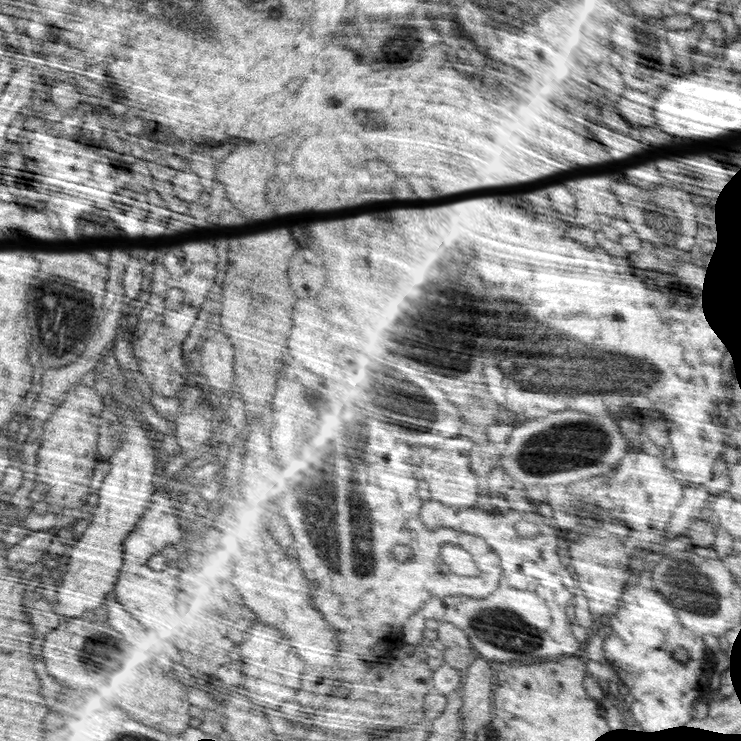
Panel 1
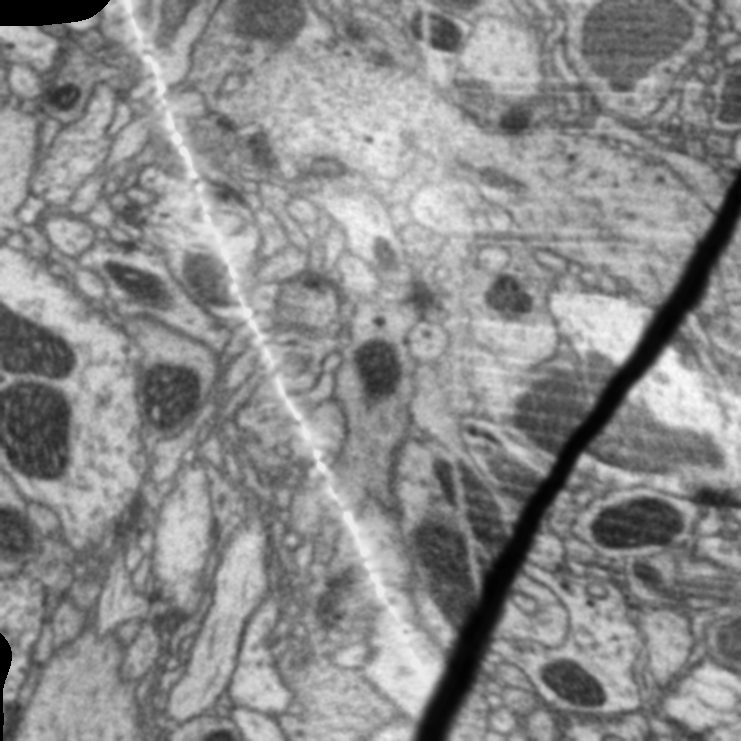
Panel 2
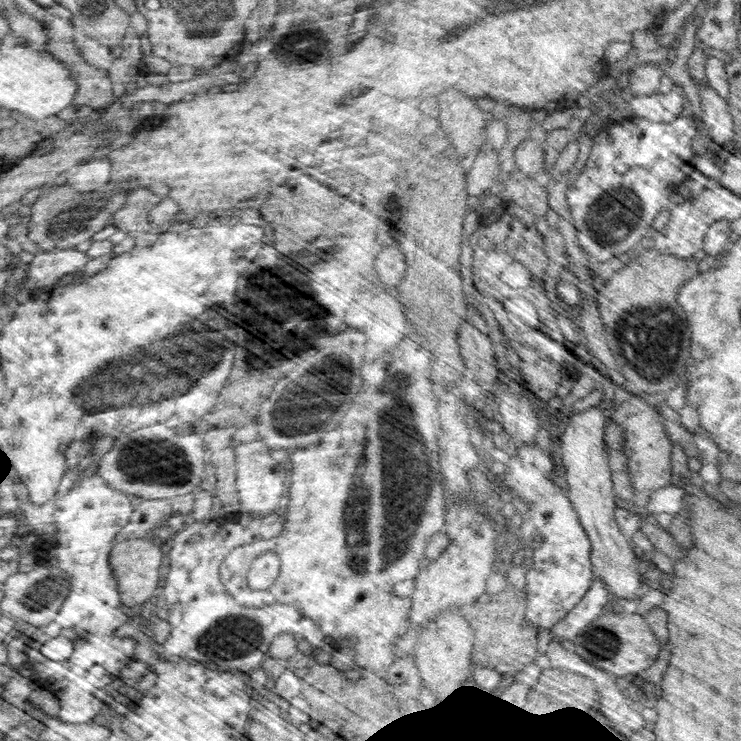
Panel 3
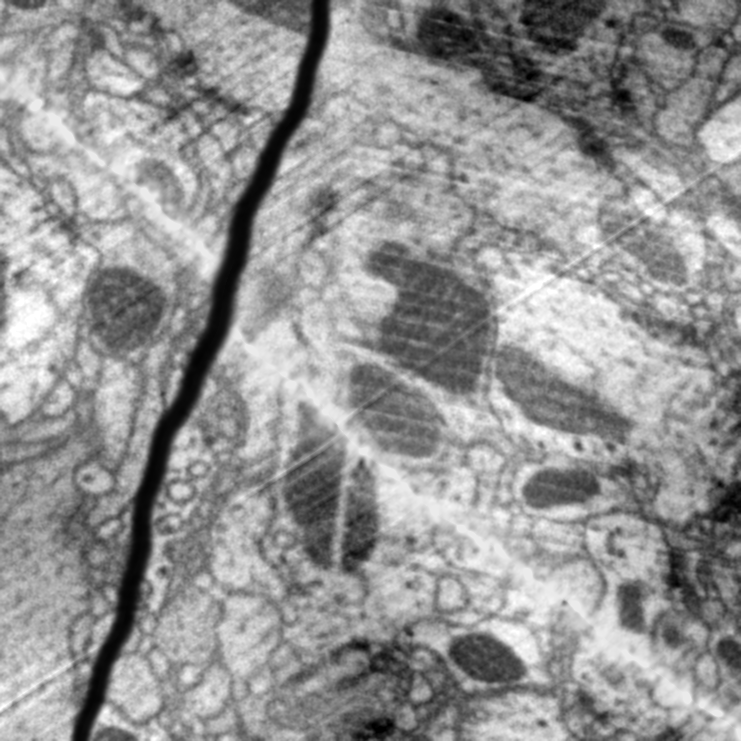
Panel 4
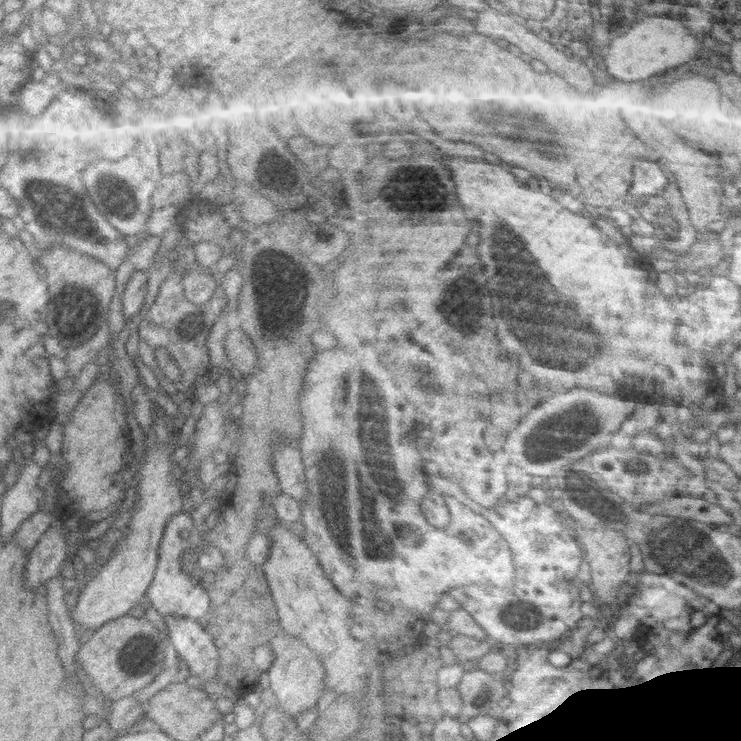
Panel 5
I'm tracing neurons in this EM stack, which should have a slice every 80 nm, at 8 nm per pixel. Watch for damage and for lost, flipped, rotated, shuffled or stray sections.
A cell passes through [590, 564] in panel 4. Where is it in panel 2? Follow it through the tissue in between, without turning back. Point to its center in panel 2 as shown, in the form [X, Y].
[668, 634]

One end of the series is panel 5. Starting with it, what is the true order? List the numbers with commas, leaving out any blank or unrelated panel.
5, 2, 1, 3, 4

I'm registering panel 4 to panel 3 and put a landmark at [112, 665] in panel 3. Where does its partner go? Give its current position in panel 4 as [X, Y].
[608, 707]

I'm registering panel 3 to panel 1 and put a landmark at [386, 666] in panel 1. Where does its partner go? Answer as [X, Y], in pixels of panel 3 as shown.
[342, 675]

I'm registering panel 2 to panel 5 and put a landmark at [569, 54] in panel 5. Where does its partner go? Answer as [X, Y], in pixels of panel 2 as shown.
[680, 145]

